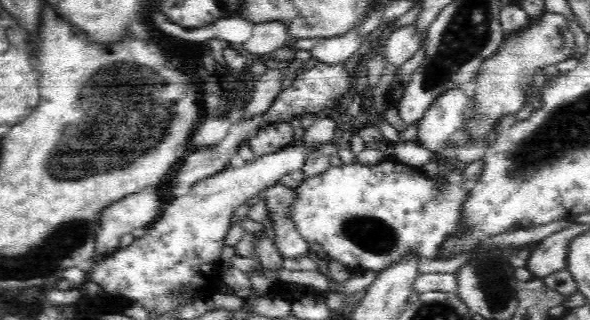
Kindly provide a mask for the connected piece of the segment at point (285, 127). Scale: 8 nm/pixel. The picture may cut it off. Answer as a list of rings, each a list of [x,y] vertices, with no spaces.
[[[289,123],[268,125],[248,140],[256,157],[263,156],[283,148],[293,140],[294,130]]]

